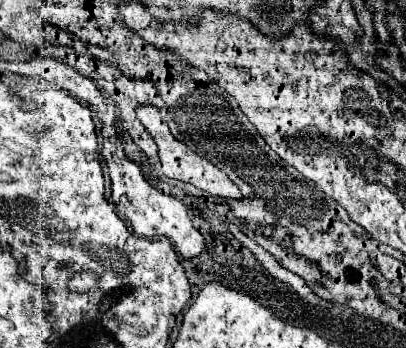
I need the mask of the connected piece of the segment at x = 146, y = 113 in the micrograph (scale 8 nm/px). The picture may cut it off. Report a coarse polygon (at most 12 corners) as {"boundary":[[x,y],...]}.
{"boundary":[[158,108],[136,114],[158,144],[168,178],[220,198],[242,192],[220,168],[170,134]]}

